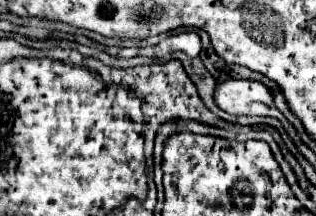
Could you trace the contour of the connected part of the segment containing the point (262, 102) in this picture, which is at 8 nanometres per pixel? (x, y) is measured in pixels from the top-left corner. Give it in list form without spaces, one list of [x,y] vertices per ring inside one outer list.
[[[229,79],[217,85],[215,103],[231,113],[231,115],[269,115],[277,117],[281,125],[287,129],[293,141],[299,141],[299,133],[295,127],[285,119],[285,115],[275,107],[273,93],[267,85],[259,81],[243,81],[243,79]]]

